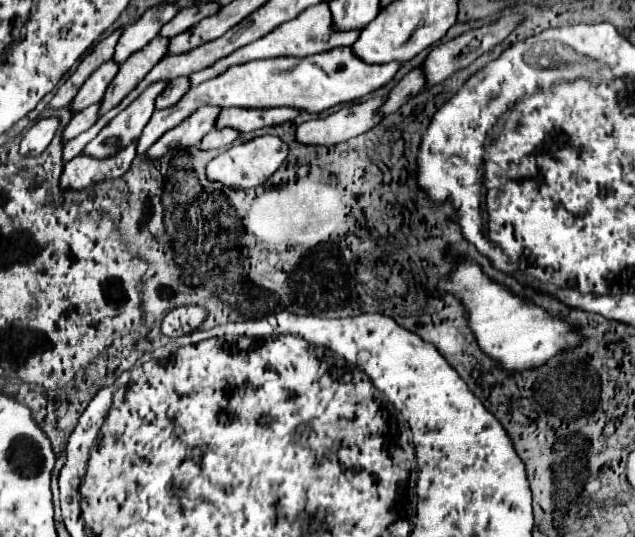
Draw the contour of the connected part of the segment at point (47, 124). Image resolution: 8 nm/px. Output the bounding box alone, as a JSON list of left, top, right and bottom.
[20,117,60,157]

